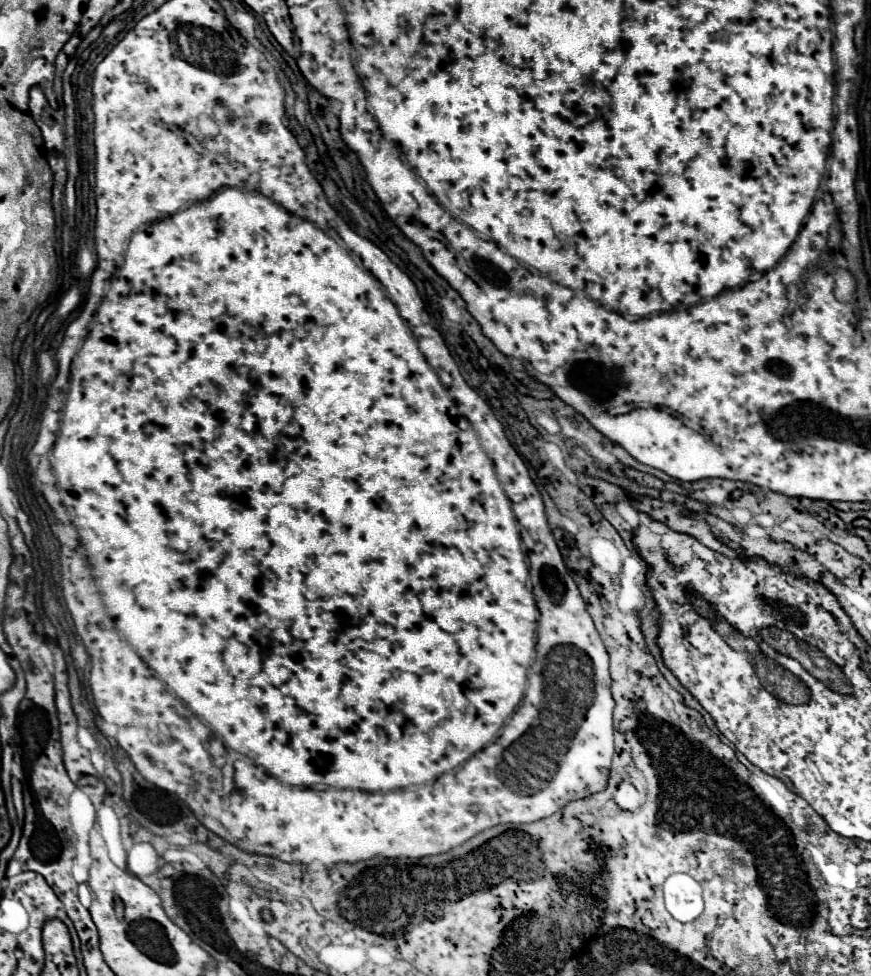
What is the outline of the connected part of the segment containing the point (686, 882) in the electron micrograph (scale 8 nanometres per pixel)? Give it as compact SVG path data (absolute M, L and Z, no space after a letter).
M675 873L665 881L665 905L685 921L693 921L703 913L701 885L687 873Z

